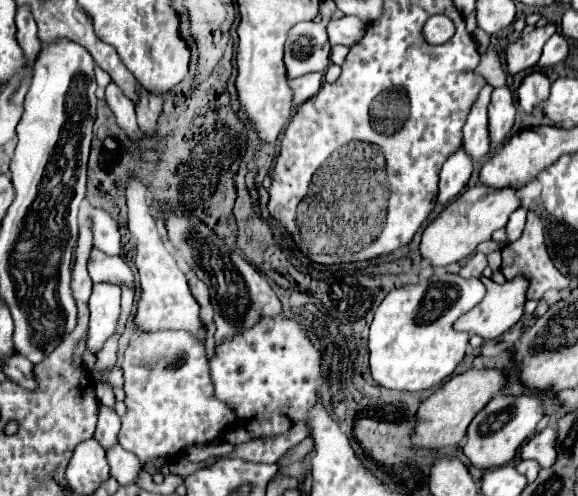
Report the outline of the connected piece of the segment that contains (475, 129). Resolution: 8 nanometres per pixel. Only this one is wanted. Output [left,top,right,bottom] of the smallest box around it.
[464,85,492,163]

